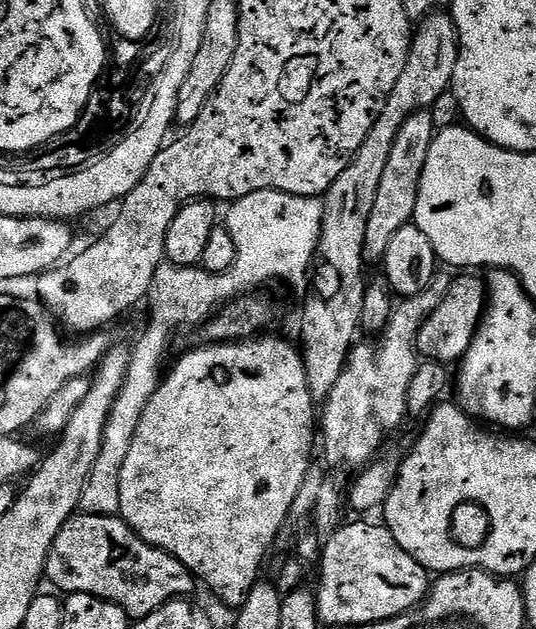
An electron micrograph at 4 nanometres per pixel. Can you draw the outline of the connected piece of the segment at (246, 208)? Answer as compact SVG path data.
M262 189L230 202L228 209L231 210L227 213L225 228L233 235L233 243L237 243L237 259L232 269L224 273L195 271L191 285L183 285L184 270L178 265L164 263L157 267L157 275L153 275L146 300L146 304L151 305L151 318L139 342L130 346L129 371L113 403L113 411L109 411L101 455L97 455L97 463L93 463L89 483L81 495L79 507L84 513L102 517L118 514L121 507L121 467L125 467L125 458L129 455L133 435L137 435L141 415L145 415L149 399L153 399L165 376L167 352L171 344L186 329L198 330L206 325L220 307L237 297L262 290L259 288L270 281L284 281L287 285L308 284L309 270L319 251L319 238L323 235L323 203L320 198L298 197L276 189Z

